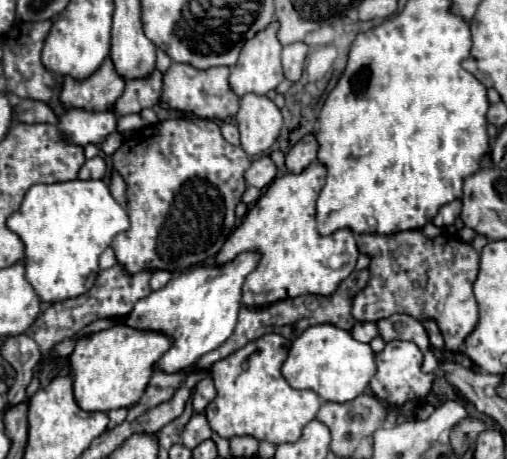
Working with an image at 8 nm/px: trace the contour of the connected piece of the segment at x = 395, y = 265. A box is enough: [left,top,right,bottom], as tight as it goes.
[353,231,479,351]

